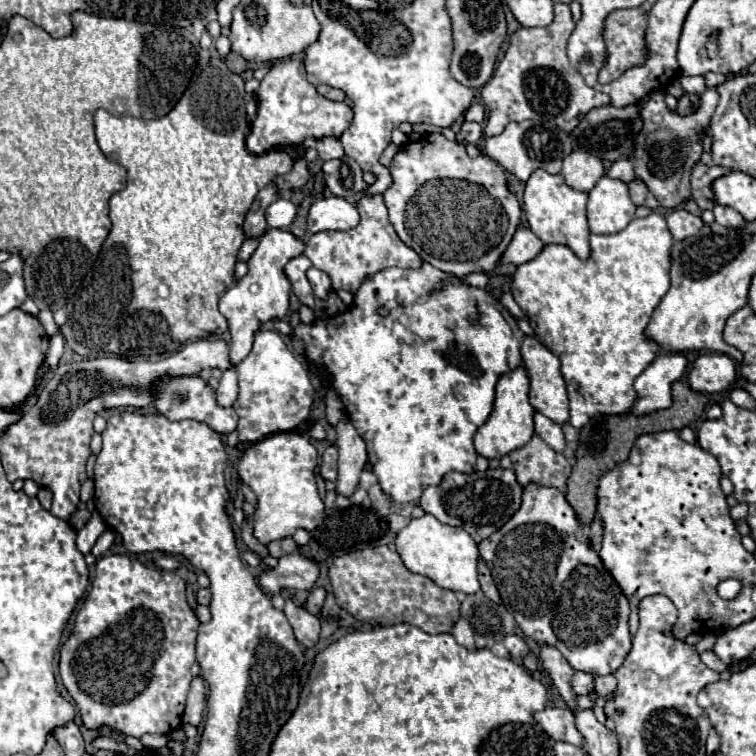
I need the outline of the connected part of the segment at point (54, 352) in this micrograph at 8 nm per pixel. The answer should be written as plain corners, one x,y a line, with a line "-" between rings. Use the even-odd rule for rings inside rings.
61,333
49,338
49,348
45,356
45,362
52,368
56,368
64,352
64,338

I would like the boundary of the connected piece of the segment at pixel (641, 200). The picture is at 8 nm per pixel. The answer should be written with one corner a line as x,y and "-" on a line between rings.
633,180
629,184
629,192
631,192
631,200
637,206
649,206
651,210
659,208
659,200
647,190
647,186
641,180

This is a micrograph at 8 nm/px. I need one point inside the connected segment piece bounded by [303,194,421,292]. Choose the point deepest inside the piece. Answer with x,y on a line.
348,256

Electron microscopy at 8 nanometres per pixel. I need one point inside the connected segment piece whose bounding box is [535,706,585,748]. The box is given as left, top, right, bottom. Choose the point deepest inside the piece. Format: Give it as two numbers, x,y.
559,723

